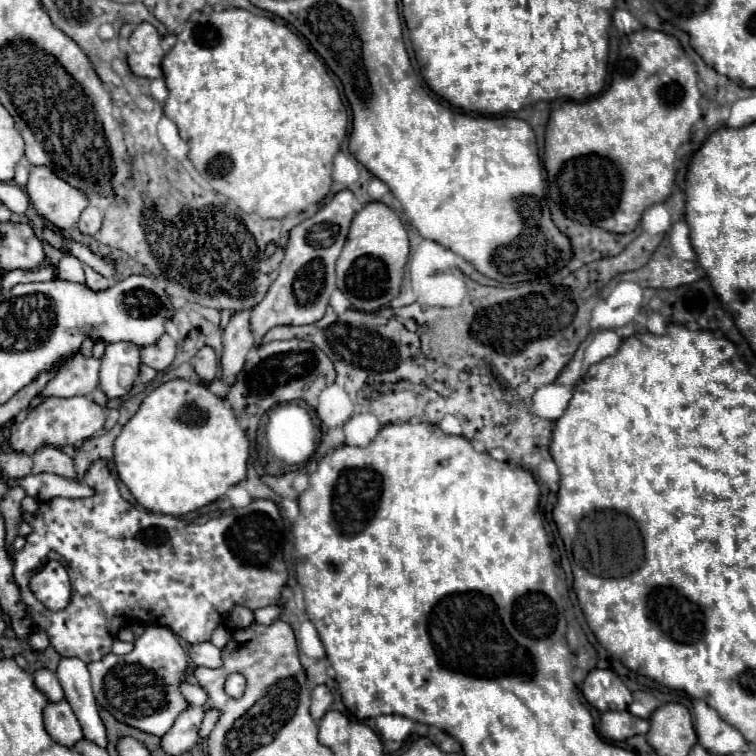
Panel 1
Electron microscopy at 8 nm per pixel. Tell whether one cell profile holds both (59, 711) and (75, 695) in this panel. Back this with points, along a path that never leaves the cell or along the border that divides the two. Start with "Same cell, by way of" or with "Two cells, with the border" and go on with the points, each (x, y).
Two cells, with the border (64, 697), (71, 705), (81, 725), (84, 737)

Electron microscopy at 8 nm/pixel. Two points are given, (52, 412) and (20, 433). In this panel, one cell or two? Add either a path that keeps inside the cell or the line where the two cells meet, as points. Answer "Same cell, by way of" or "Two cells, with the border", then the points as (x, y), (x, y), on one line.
Same cell, by way of (24, 428)

